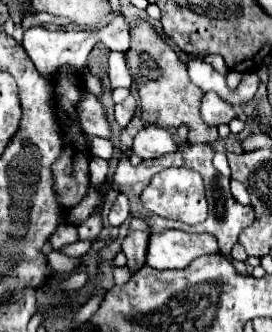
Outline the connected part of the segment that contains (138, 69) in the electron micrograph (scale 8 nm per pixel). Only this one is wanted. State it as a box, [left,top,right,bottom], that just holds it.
[124,18,220,144]

